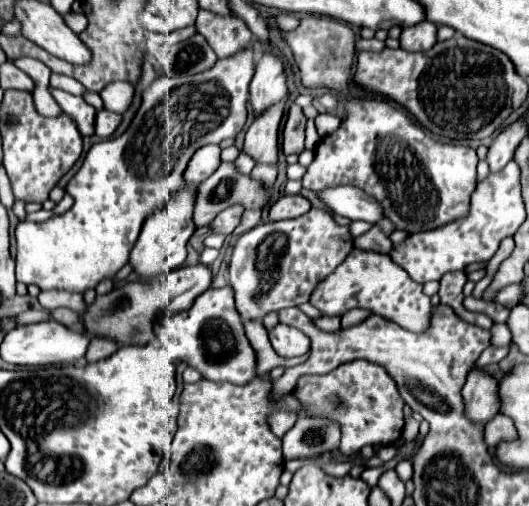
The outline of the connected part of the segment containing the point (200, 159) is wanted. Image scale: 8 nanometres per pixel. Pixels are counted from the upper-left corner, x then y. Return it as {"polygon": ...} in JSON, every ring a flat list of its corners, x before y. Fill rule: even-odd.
{"polygon":[[208,144,204,148,198,148,194,156,188,162,188,168,184,172,186,182,204,182,220,164,220,146,218,144]]}

